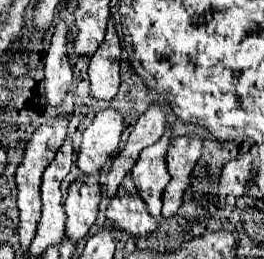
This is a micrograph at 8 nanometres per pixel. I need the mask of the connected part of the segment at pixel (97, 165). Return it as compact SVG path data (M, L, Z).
M115 109L101 111L83 133L83 141L77 155L77 167L87 175L97 173L105 165L105 161L117 151L121 131L121 115Z

